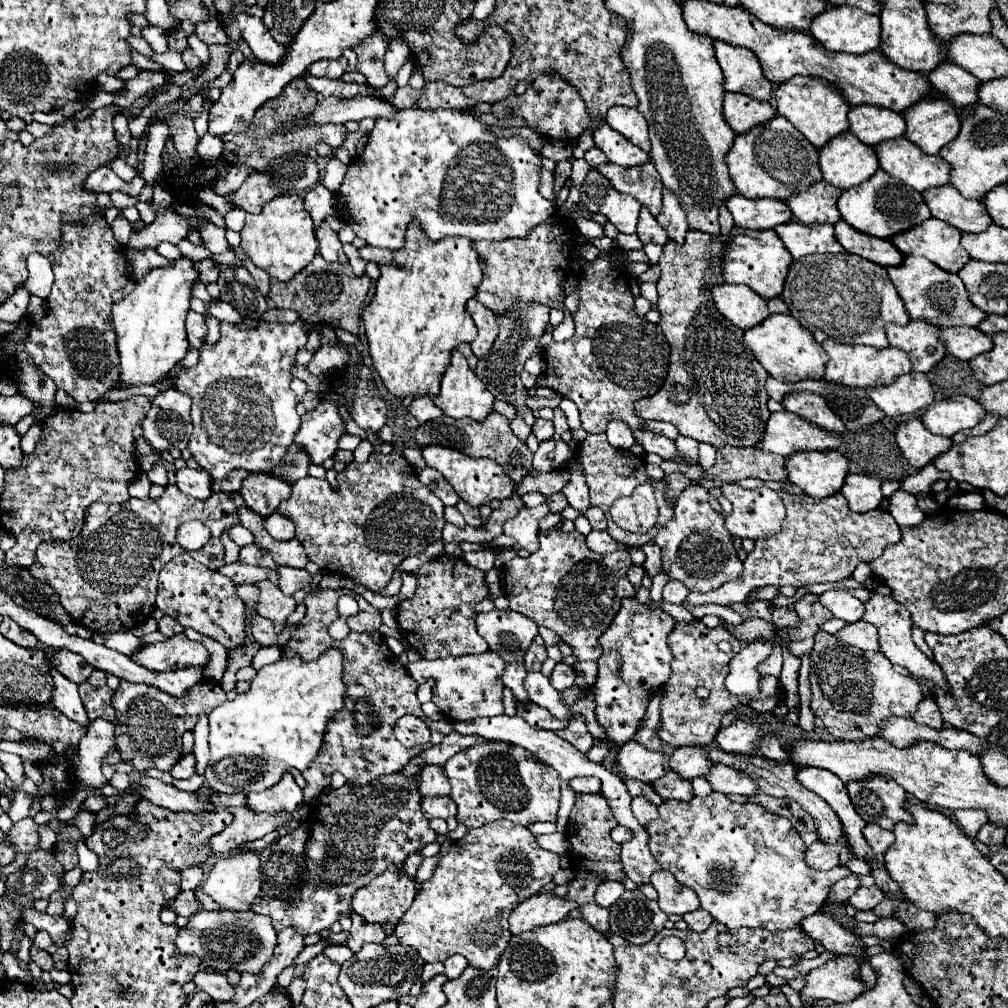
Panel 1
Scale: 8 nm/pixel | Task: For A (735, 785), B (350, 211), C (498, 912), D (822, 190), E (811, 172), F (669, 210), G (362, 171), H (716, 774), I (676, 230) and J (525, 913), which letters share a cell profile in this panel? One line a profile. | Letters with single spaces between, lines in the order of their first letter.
A H
B G
C
D
E
F I
J

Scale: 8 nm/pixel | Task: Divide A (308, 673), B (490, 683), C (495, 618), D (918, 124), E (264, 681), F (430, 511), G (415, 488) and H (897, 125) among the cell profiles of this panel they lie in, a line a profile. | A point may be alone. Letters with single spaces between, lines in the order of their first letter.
A E
B
C
D
F G
H

